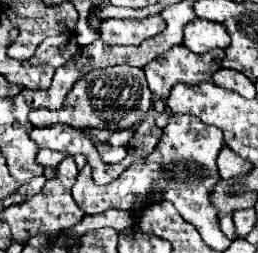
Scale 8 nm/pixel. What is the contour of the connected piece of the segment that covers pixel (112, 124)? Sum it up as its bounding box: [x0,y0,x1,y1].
[28,64,152,130]

